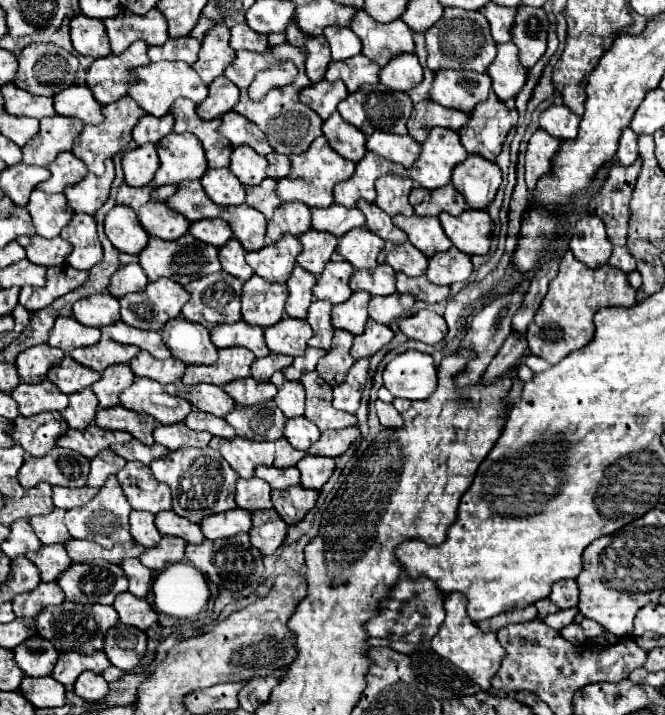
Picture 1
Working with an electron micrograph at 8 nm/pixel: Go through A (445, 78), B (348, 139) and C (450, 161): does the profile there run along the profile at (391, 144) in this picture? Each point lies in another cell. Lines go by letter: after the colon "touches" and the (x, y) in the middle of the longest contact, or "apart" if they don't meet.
A: apart
B: touches (365, 143)
C: touches (417, 157)

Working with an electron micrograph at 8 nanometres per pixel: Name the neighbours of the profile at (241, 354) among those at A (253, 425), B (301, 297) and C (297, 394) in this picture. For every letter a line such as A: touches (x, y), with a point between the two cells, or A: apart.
A: apart
B: apart
C: apart

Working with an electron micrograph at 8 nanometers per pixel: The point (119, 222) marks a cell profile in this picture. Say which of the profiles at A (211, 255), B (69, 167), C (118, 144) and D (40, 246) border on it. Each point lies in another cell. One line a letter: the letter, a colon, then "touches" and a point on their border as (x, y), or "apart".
A: touches (145, 245)
B: apart
C: apart
D: apart

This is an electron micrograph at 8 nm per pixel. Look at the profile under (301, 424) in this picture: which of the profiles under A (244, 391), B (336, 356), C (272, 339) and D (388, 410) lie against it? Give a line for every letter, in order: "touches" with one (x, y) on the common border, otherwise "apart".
A: apart
B: apart
C: apart
D: apart

